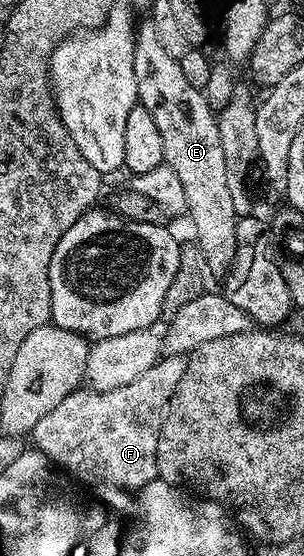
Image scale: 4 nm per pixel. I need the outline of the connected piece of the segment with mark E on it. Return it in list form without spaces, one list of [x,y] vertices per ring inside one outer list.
[[[152,22],[139,23],[134,33],[134,61],[136,62],[136,90],[138,103],[152,114],[156,127],[160,130],[160,138],[164,141],[164,163],[180,177],[184,185],[186,212],[194,223],[193,243],[197,244],[200,254],[208,262],[210,272],[225,277],[234,262],[236,254],[236,226],[239,222],[236,206],[232,206],[232,190],[228,190],[228,170],[224,170],[224,149],[220,147],[220,130],[218,117],[212,109],[207,93],[203,89],[191,86],[180,71],[180,62],[164,50],[160,42],[160,34],[156,34],[156,26]]]

